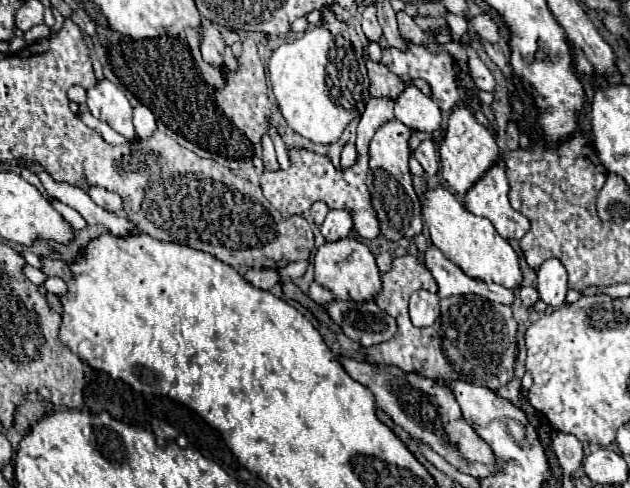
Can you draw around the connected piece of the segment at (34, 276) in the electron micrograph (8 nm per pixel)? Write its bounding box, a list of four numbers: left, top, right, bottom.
[22,264,46,288]

